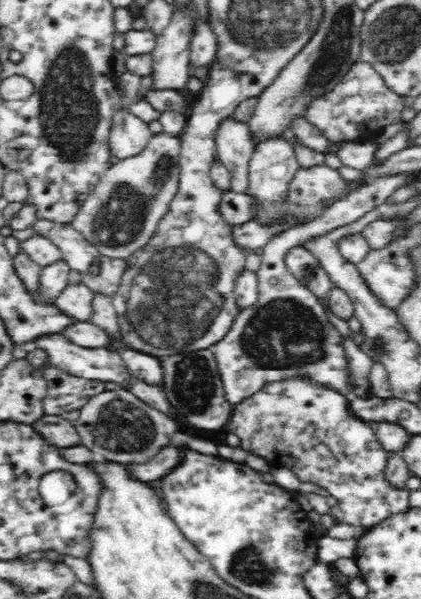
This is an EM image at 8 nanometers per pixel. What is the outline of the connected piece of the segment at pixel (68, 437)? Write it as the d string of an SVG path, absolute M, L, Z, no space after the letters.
M41 415L28 425L49 445L63 448L63 446L79 444L78 436L69 421L58 417L58 415Z

